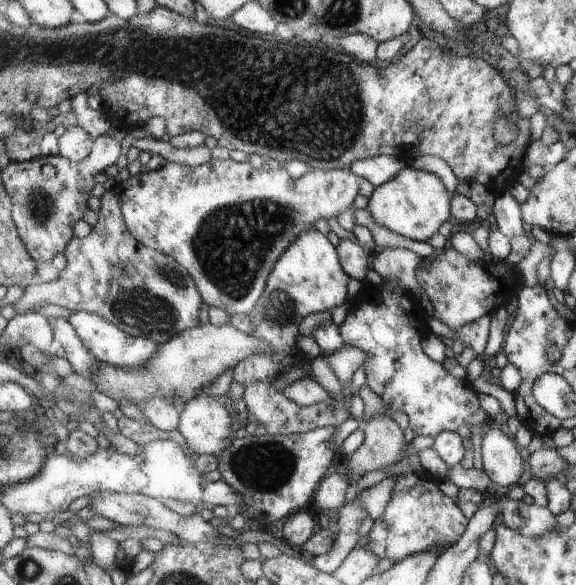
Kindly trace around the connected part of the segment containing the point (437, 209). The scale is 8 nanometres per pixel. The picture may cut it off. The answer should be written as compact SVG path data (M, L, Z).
M408 165L395 179L376 187L366 209L373 221L381 227L413 241L428 243L445 221L454 218L451 203L455 198L456 194L449 192L439 175L417 170Z

